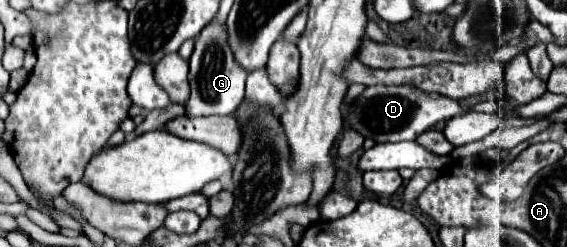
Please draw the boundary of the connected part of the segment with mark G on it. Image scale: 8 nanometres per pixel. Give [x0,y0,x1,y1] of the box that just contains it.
[187,21,247,115]

